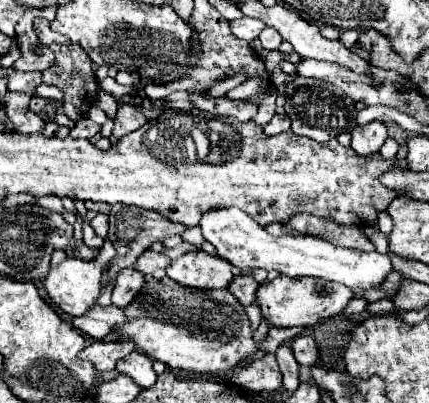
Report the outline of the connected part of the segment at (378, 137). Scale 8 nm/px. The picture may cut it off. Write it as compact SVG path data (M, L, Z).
M371 121L363 127L355 127L351 131L353 139L351 139L351 147L355 153L359 155L373 155L379 153L381 145L387 139L387 127L381 121Z

